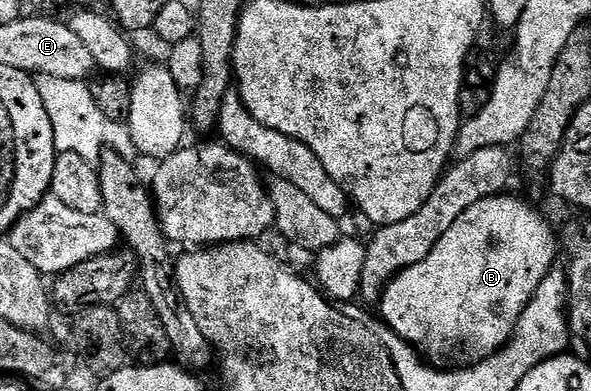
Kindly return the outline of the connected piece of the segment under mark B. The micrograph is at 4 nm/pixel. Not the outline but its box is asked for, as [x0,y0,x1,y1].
[380,192,560,364]

